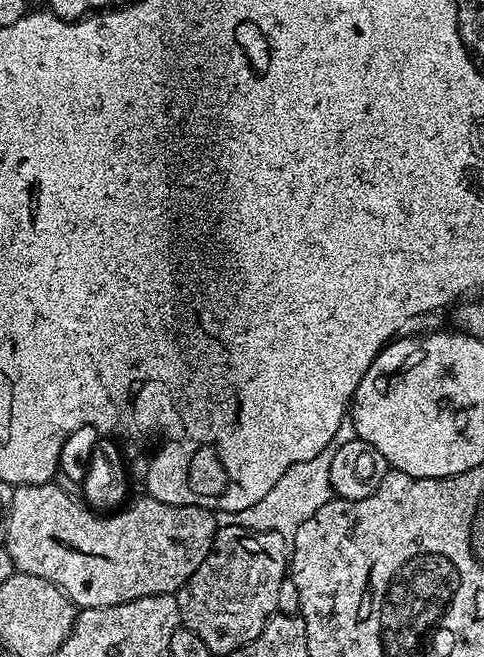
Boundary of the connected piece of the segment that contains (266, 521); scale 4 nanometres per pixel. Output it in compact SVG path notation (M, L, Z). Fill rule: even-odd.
M346 418L338 426L338 434L334 434L334 438L330 438L330 446L326 446L326 450L322 454L318 454L306 462L298 462L294 466L290 466L290 470L286 470L286 474L282 474L282 478L278 478L278 482L274 482L274 490L270 490L270 494L266 494L266 498L262 498L262 502L258 502L246 510L215 513L217 525L233 524L243 528L252 528L255 532L277 532L285 538L290 538L296 533L298 526L302 526L302 522L306 522L306 518L310 518L310 514L314 514L319 508L326 506L328 500L333 499L334 493L328 473L330 462L334 462L334 454L338 450L342 450L342 446L346 446L346 442L354 439L357 439L356 428L352 425L351 419Z

